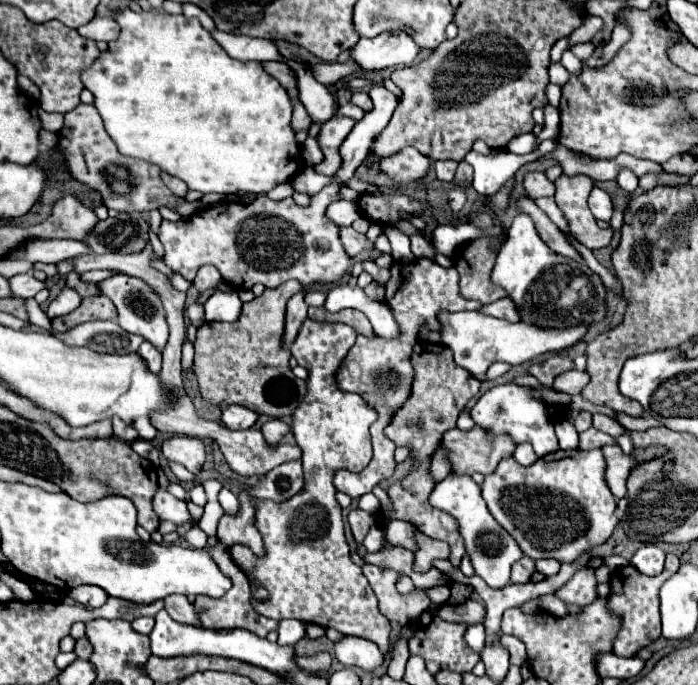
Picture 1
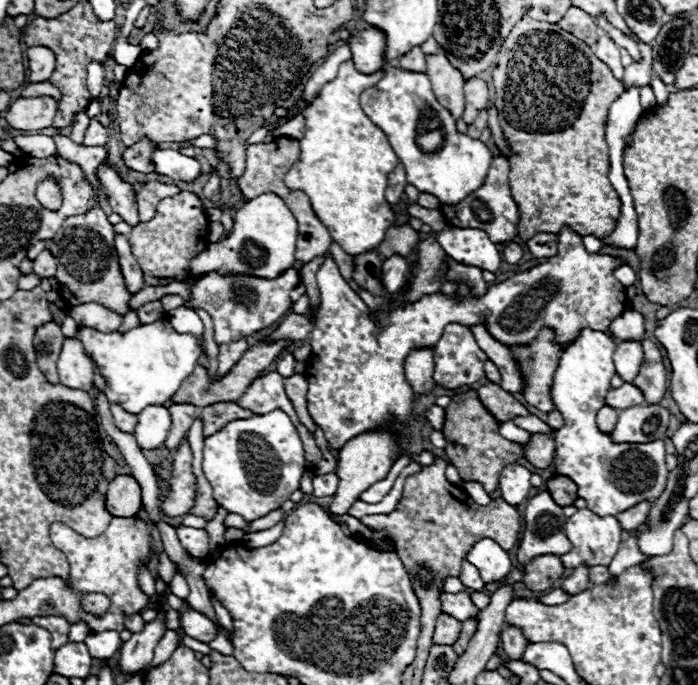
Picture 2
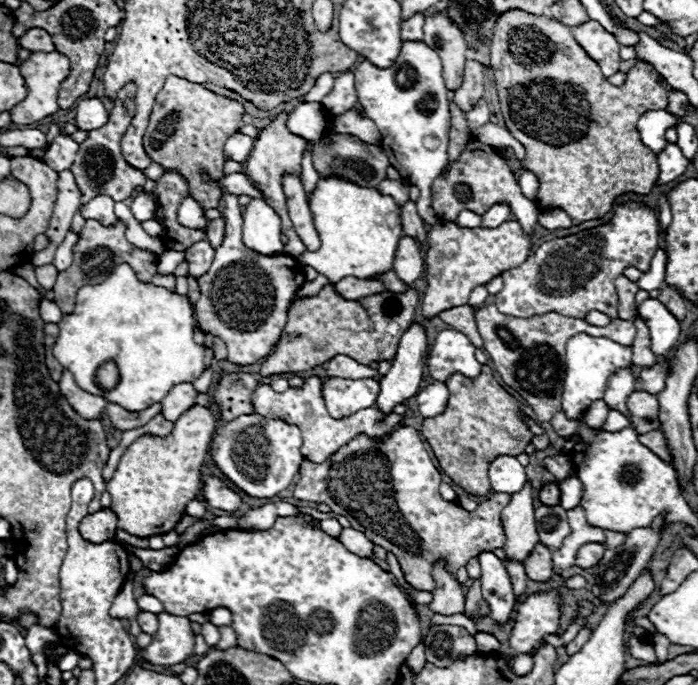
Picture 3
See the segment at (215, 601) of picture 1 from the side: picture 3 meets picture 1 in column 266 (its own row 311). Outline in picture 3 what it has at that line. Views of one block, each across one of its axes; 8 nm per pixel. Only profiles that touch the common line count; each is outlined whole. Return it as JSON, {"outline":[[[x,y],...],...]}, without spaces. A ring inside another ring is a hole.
{"outline":[[[618,276],[616,292],[618,292],[618,316],[622,320],[630,320],[634,316],[634,296],[638,292],[638,284],[630,282],[626,276]]]}

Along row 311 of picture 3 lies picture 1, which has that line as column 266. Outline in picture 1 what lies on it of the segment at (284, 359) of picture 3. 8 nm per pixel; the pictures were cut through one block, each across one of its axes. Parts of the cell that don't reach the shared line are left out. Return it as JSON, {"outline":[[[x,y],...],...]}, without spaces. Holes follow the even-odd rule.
{"outline":[[[286,282],[278,290],[264,290],[262,296],[246,302],[242,306],[242,314],[236,322],[204,322],[198,326],[198,334],[194,340],[194,372],[198,378],[200,394],[210,404],[240,404],[244,408],[254,410],[256,414],[266,414],[270,418],[284,418],[290,416],[298,404],[306,396],[308,384],[292,374],[290,367],[290,351],[282,348],[282,330],[284,330],[284,314],[286,302],[302,292],[304,286],[300,282]]]}

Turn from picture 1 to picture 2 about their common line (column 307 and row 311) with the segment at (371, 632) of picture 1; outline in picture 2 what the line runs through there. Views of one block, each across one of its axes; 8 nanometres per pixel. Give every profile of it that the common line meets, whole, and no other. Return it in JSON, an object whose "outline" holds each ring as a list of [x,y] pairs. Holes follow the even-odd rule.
{"outline":[[[564,226],[558,234],[556,256],[488,288],[482,298],[458,302],[440,292],[428,294],[394,312],[380,312],[380,320],[372,322],[368,306],[340,276],[338,264],[328,252],[316,274],[322,306],[318,324],[310,334],[314,356],[310,356],[304,372],[308,378],[308,412],[324,430],[328,444],[338,450],[350,438],[386,424],[392,416],[404,426],[402,438],[406,442],[412,388],[406,382],[402,362],[412,348],[434,346],[450,322],[482,324],[502,344],[526,344],[544,326],[556,332],[558,342],[572,342],[582,328],[606,330],[628,304],[626,288],[614,278],[614,268],[622,264],[628,264],[626,258],[586,252],[580,234]]]}

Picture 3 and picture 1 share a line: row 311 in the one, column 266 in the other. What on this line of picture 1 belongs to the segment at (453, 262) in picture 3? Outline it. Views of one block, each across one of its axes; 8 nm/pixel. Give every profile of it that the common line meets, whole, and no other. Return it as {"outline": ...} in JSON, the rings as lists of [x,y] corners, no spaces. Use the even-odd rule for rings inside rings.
{"outline":[[[268,420],[262,426],[262,434],[264,434],[264,440],[268,442],[268,446],[278,446],[288,430],[290,430],[288,424],[282,420]]]}

